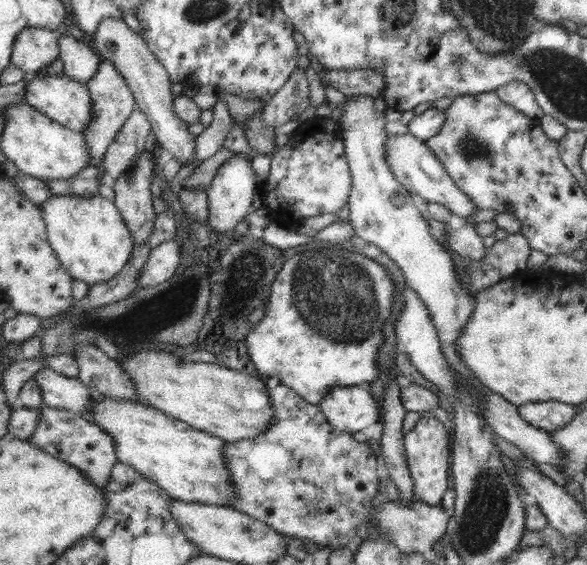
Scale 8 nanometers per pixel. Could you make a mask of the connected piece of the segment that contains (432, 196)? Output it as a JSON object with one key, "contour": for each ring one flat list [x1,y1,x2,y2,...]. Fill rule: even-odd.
{"contour":[[388,133,388,139,384,146,386,146,386,162,390,164,394,176,410,190,411,195,419,195,428,203,438,203,463,220,470,220,472,216,476,215,477,206,473,203,472,197,464,194,458,186,454,185,452,177,442,166,442,162,423,139,416,138,410,133]]}

